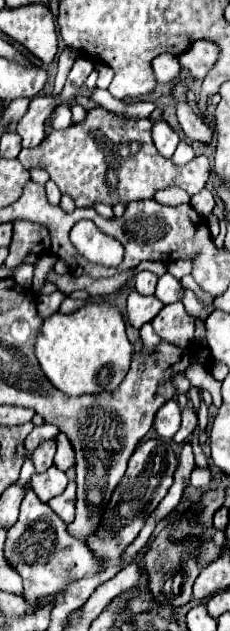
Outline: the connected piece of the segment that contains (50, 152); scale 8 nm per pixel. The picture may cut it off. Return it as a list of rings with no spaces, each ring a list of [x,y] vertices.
[[[97,106],[89,110],[85,122],[65,130],[53,130],[37,148],[25,148],[17,158],[27,170],[33,166],[45,168],[61,194],[69,194],[79,208],[93,206],[95,202],[109,206],[129,204],[131,200],[153,198],[157,190],[169,186],[179,186],[191,196],[201,192],[207,184],[211,162],[205,156],[197,156],[185,166],[175,166],[157,152],[151,138],[151,126],[153,122],[149,118],[133,118],[131,124],[125,116]]]

